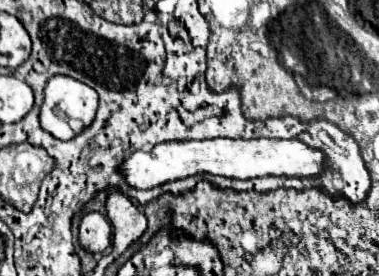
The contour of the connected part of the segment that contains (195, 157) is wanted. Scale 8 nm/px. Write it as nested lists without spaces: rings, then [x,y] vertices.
[[[204,139],[204,141],[166,141],[150,151],[134,151],[120,163],[124,181],[134,189],[154,189],[158,185],[192,177],[198,173],[222,175],[232,179],[254,179],[266,175],[284,177],[318,177],[326,167],[326,155],[312,149],[300,139]]]

